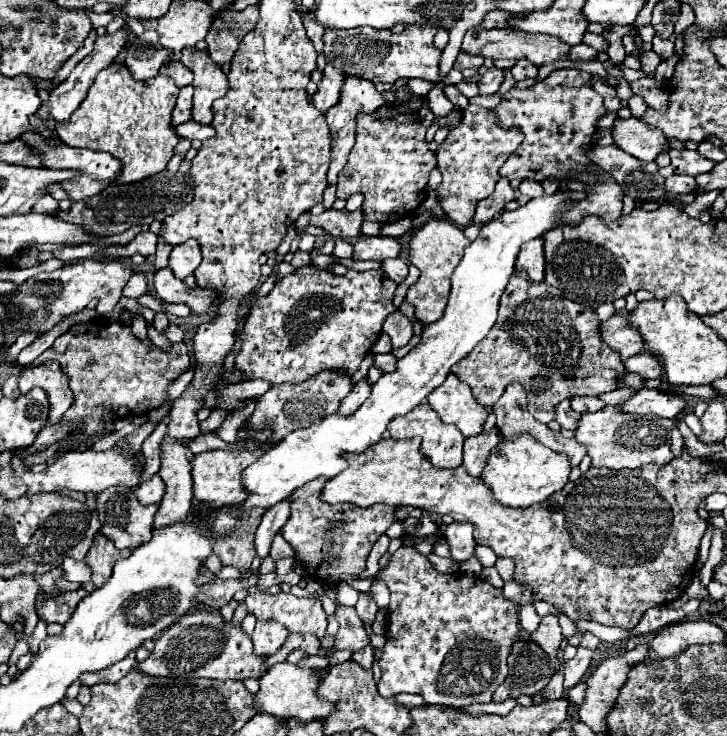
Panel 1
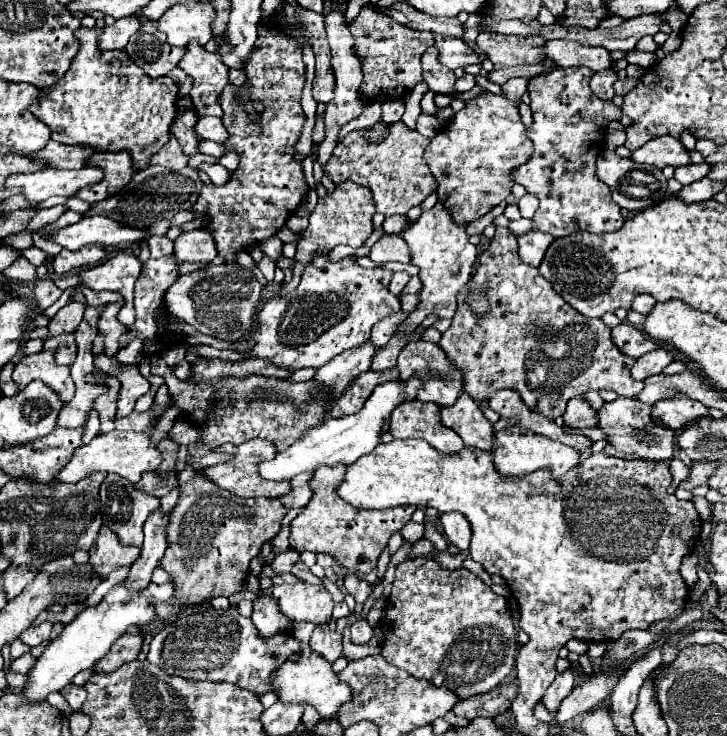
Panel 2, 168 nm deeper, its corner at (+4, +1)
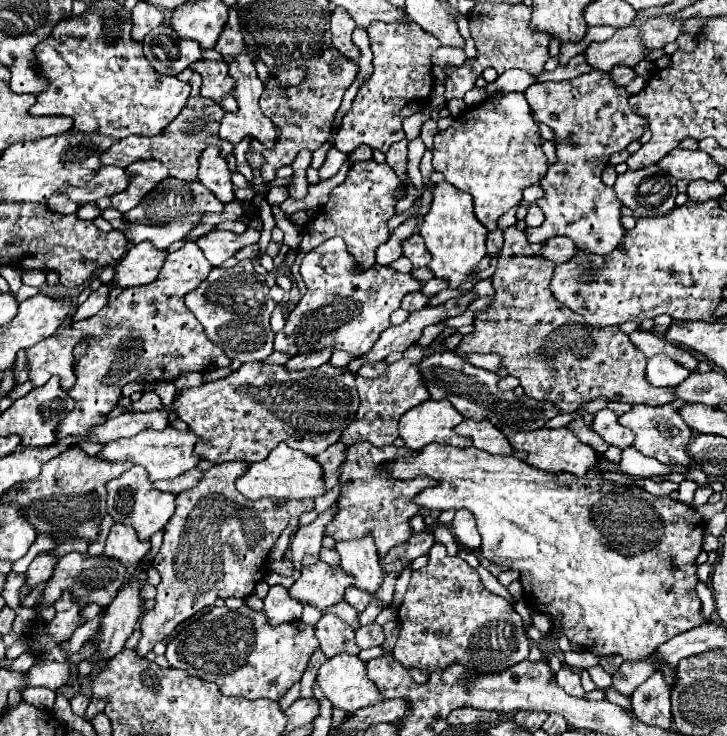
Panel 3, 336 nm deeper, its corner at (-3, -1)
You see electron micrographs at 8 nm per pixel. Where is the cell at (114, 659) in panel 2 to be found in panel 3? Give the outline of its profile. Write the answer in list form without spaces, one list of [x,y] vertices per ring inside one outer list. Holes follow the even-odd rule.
[[[246,462],[216,464],[204,472],[204,476],[200,478],[200,484],[196,484],[196,488],[190,488],[176,496],[176,512],[164,528],[164,542],[162,542],[160,552],[156,554],[154,564],[152,564],[160,572],[162,582],[158,584],[156,606],[152,610],[144,612],[144,616],[140,620],[142,636],[140,636],[138,646],[134,648],[140,658],[144,658],[154,648],[156,642],[166,640],[168,634],[180,622],[184,622],[186,618],[194,616],[196,612],[200,612],[208,606],[214,606],[214,602],[218,598],[226,600],[230,596],[236,596],[236,598],[250,596],[258,582],[258,576],[260,576],[260,580],[264,578],[267,572],[265,563],[268,552],[274,546],[274,542],[278,540],[278,536],[282,534],[282,530],[288,526],[290,518],[310,512],[314,508],[312,498],[304,498],[304,500],[272,500],[272,498],[248,500],[234,486],[234,480],[238,476],[242,476],[246,468],[248,468]]]

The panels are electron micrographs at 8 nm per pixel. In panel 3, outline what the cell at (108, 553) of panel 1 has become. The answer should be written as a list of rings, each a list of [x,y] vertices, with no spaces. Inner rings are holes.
[[[114,524],[108,538],[104,556],[120,560],[126,568],[140,564],[144,554],[150,550],[150,542],[138,540],[136,532],[126,524]]]

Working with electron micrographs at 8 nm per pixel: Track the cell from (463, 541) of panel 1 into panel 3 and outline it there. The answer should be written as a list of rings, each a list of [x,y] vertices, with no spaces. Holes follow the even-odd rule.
[[[458,510],[454,516],[454,522],[452,522],[452,532],[464,548],[468,548],[468,550],[480,548],[480,534],[476,530],[476,522],[474,522],[472,512]]]

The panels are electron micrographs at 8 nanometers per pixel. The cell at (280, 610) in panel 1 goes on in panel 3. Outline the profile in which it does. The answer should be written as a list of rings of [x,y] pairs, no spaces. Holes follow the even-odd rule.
[[[316,562],[302,568],[302,576],[288,588],[288,594],[302,606],[310,604],[318,610],[326,610],[344,598],[344,590],[348,586],[352,586],[352,578],[346,572],[324,562]]]

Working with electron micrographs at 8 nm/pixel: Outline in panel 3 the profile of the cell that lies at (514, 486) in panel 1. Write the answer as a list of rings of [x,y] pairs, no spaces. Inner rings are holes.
[[[540,428],[526,434],[526,460],[544,472],[572,472],[584,476],[596,464],[596,450],[580,442],[568,428]]]

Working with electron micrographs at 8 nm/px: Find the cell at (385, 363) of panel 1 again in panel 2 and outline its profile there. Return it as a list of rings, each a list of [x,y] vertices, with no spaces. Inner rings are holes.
[[[419,340],[419,342],[409,342],[397,360],[397,370],[401,374],[401,380],[409,378],[419,378],[421,380],[421,390],[417,398],[421,402],[435,402],[439,406],[453,406],[453,402],[465,392],[463,390],[463,372],[447,358],[447,354],[431,342]]]

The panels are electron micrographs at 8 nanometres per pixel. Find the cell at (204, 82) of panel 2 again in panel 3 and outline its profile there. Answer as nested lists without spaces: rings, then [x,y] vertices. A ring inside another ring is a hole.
[[[202,50],[204,58],[192,64],[192,70],[202,76],[202,96],[216,100],[226,112],[236,112],[238,104],[232,96],[236,80],[228,74],[228,64],[224,58],[214,50]]]

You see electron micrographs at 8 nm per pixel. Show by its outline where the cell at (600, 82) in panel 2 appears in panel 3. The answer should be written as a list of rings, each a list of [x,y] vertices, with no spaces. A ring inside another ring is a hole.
[[[624,66],[612,68],[610,74],[612,74],[612,80],[616,80],[616,84],[620,84],[620,86],[626,86],[626,84],[636,76],[632,68],[624,68]]]

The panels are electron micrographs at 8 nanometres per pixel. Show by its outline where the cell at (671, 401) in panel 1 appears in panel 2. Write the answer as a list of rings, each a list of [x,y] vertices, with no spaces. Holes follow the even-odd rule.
[[[675,394],[667,402],[657,402],[653,406],[653,416],[659,418],[671,430],[685,428],[687,424],[693,424],[699,418],[711,418],[707,406],[697,400],[685,398],[685,394]]]

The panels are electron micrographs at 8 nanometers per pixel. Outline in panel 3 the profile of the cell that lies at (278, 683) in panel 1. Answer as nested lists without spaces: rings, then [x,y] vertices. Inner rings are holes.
[[[350,654],[328,658],[318,670],[316,684],[334,708],[344,712],[356,712],[382,700],[378,688],[364,674],[364,662]]]

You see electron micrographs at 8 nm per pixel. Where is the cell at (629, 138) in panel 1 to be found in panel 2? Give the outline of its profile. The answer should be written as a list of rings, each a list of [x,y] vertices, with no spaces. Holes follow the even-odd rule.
[[[661,136],[655,138],[653,142],[647,142],[641,150],[635,150],[631,158],[639,164],[649,164],[655,168],[665,168],[665,166],[689,166],[691,158],[687,148],[681,144],[677,138]]]

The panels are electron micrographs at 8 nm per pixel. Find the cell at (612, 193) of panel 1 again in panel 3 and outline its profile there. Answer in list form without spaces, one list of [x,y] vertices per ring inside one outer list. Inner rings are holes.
[[[598,70],[568,82],[532,84],[524,94],[536,118],[548,124],[556,138],[556,162],[550,164],[546,176],[540,178],[544,196],[536,200],[546,220],[542,226],[526,228],[524,234],[532,242],[568,236],[580,250],[602,256],[612,252],[626,230],[620,222],[622,204],[614,190],[602,182],[602,170],[612,152],[624,150],[632,140],[642,136],[646,120],[630,110],[624,88],[616,88],[610,76]]]

